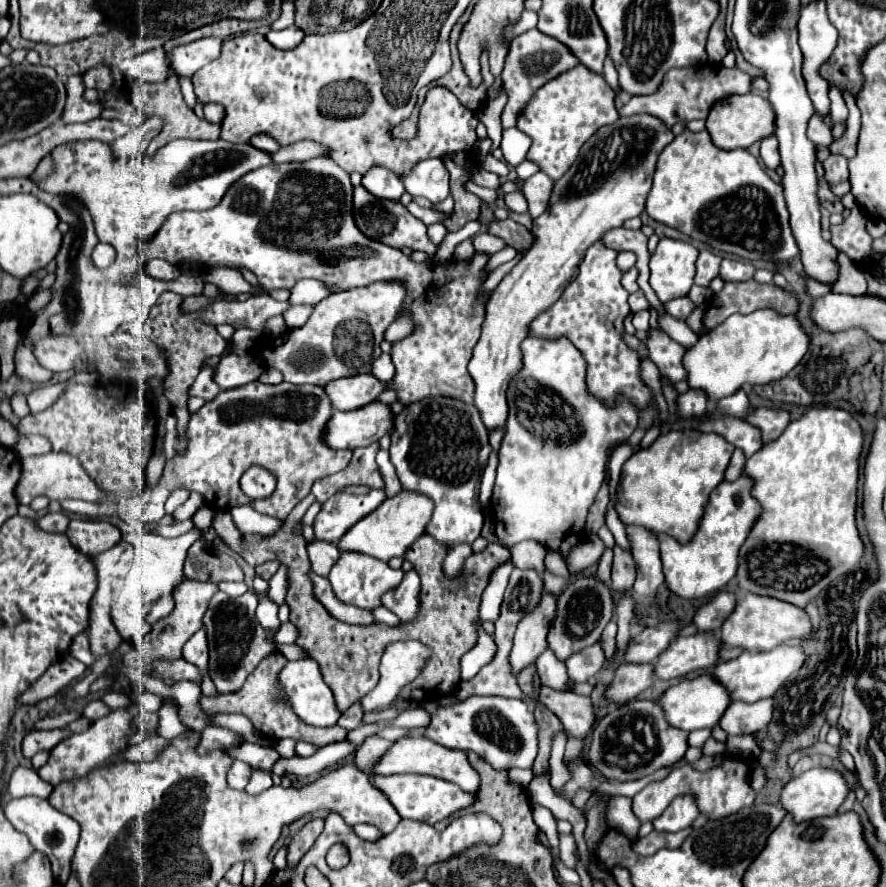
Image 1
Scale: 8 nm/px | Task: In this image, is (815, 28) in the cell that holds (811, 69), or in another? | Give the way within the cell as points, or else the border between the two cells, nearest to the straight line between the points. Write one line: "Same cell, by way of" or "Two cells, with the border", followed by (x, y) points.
Same cell, by way of (818, 46)

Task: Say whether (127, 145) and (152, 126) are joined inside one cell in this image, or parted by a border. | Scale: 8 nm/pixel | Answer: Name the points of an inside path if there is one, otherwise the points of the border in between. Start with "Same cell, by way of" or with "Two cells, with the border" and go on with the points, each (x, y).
Same cell, by way of (138, 135)

